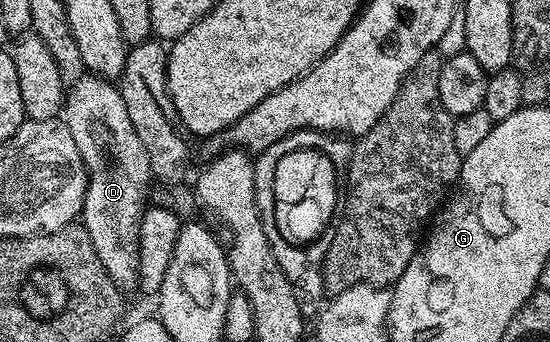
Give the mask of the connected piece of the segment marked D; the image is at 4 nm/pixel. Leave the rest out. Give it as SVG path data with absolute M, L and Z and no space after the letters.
M84 74L75 84L70 85L65 96L65 123L69 134L73 134L73 142L77 142L77 150L83 159L83 165L87 167L87 189L83 198L83 211L81 213L81 223L83 228L93 238L93 250L97 250L97 258L101 258L101 266L109 274L109 278L120 290L135 288L139 282L139 223L143 221L143 213L149 204L149 189L153 184L151 167L149 166L149 154L145 154L145 146L141 146L141 138L133 130L133 122L129 122L129 110L125 110L125 98L120 94L118 87L110 80L104 80L102 76Z

